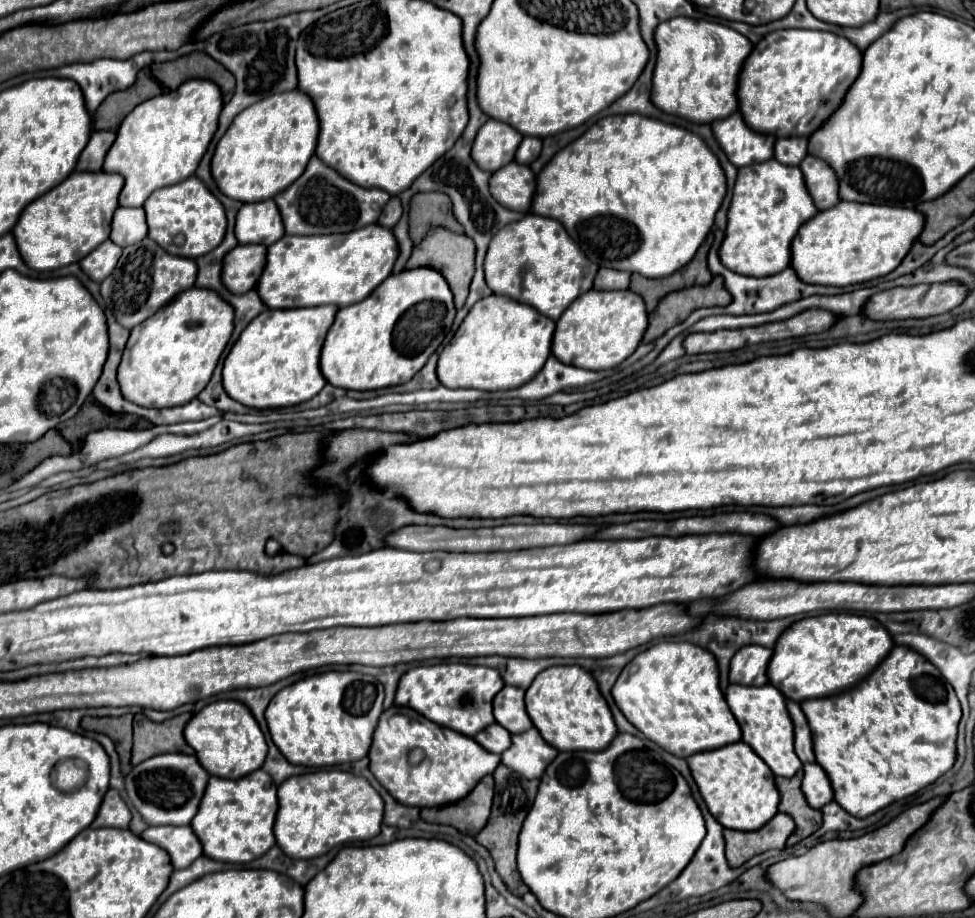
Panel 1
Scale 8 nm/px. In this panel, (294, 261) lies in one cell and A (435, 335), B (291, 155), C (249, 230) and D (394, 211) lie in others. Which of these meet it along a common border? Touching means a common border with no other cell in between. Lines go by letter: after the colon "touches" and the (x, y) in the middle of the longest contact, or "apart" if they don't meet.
A: touches (368, 294)
B: apart
C: touches (276, 241)
D: touches (383, 226)

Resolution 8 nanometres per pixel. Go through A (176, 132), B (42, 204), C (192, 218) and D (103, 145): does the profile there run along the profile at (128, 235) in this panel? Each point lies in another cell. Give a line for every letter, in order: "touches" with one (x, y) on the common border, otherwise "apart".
A: touches (130, 206)
B: touches (110, 222)
C: touches (145, 220)
D: apart

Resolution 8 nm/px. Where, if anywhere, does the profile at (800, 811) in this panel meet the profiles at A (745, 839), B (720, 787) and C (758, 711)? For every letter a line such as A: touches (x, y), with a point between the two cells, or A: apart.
A: touches (793, 822)
B: touches (777, 792)
C: touches (789, 777)

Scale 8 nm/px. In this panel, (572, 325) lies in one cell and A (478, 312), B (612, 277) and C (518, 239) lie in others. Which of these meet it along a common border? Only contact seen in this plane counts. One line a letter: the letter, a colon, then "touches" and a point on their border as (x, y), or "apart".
A: touches (552, 338)
B: touches (609, 290)
C: touches (573, 301)

